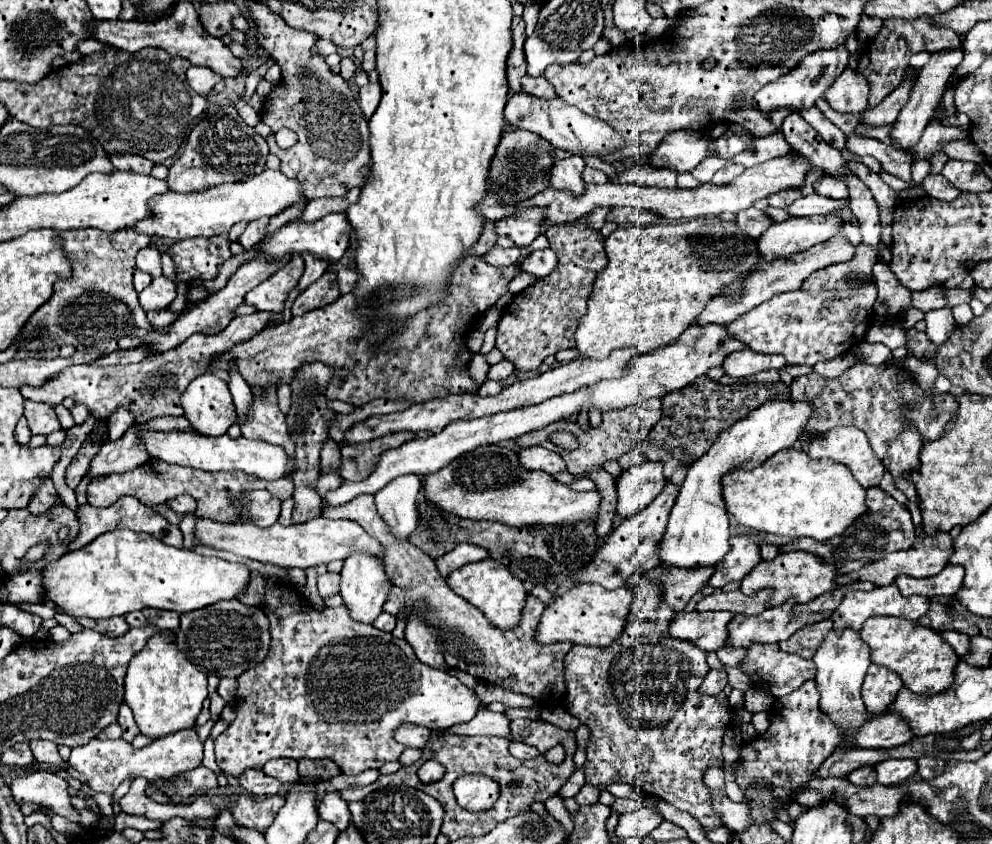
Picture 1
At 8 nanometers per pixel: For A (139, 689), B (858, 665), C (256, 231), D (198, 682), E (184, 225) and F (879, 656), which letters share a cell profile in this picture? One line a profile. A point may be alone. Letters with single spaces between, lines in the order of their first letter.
A D
B
C
E
F

